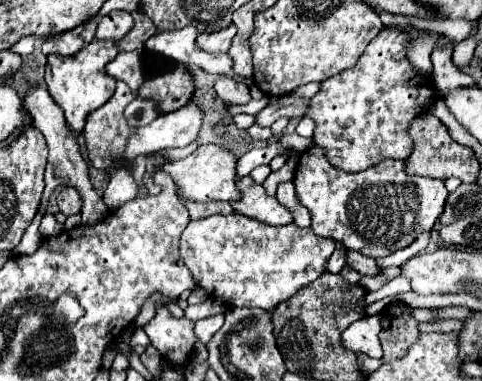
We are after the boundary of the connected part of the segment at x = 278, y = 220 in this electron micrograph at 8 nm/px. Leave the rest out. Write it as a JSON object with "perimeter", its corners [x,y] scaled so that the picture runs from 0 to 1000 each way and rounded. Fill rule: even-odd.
{"perimeter":[[[517,459],[500,465],[492,475],[492,491],[500,496],[504,522],[492,533],[479,533],[488,559],[504,559],[504,564],[537,575],[554,591],[608,585],[608,559],[600,549],[591,549],[591,538],[583,538],[575,528],[575,517],[558,517],[550,507],[546,486],[529,486],[529,475]]]}

